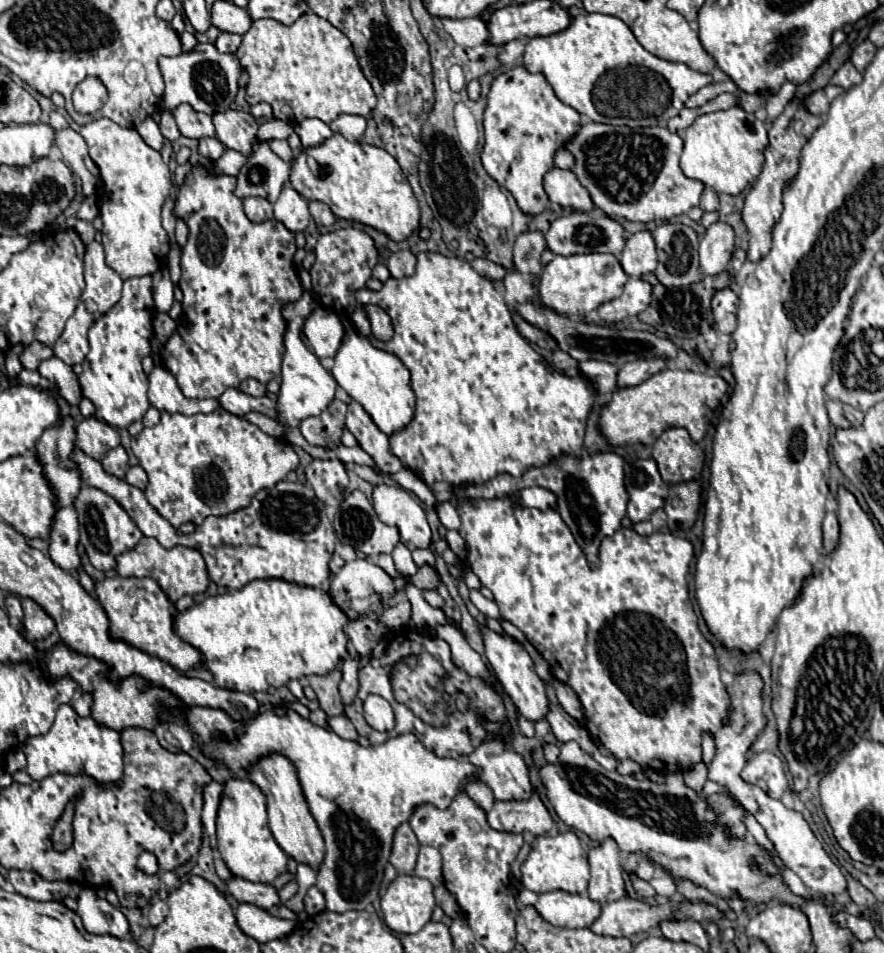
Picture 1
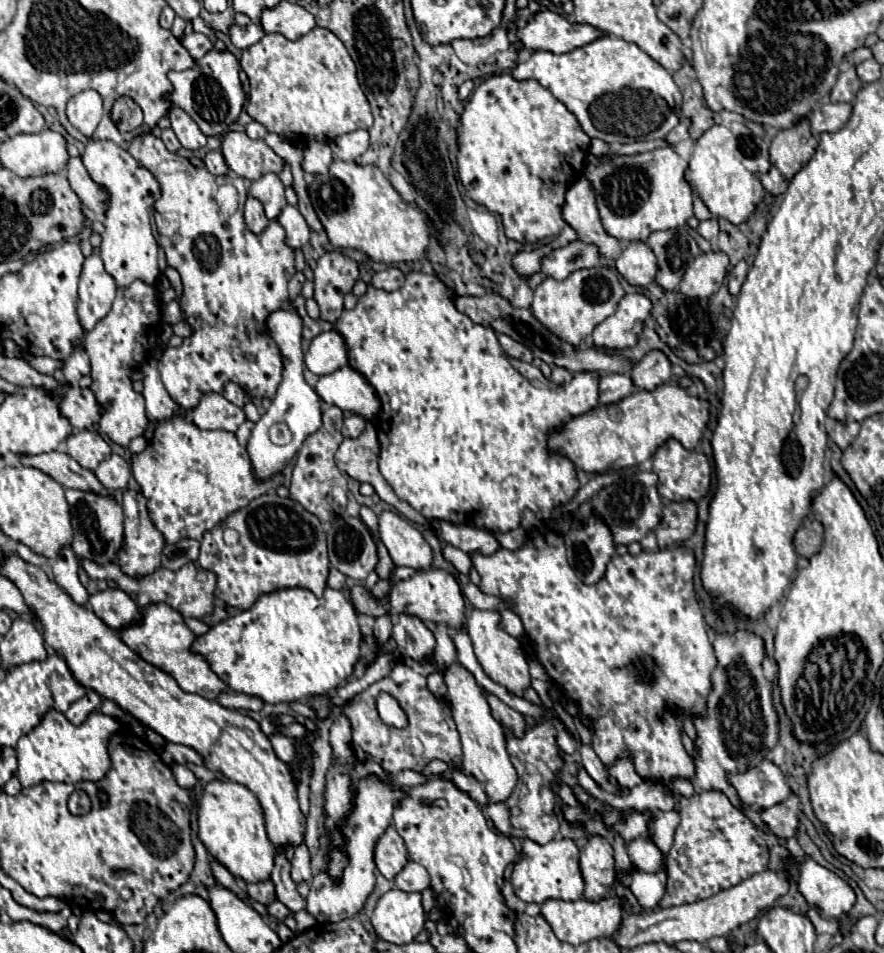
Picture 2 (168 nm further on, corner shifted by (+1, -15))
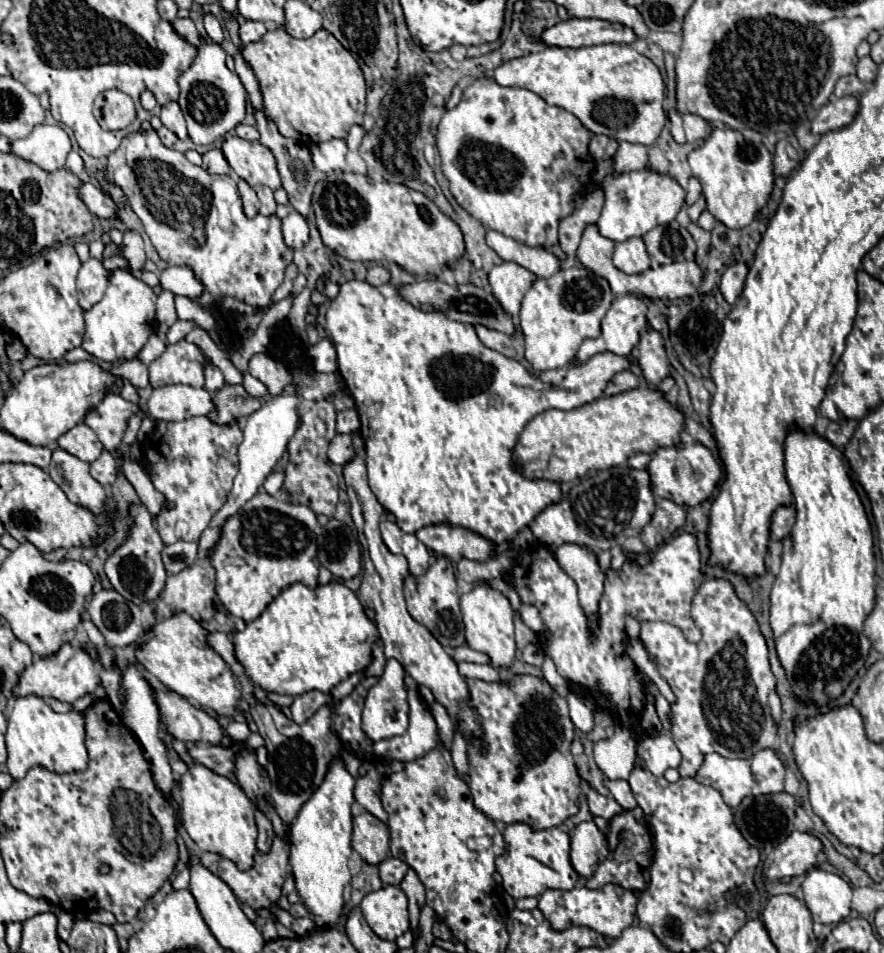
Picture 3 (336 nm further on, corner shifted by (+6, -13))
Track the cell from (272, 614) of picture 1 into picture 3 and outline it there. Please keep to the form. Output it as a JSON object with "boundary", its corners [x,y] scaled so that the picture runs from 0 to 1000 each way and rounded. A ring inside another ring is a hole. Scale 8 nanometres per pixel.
{"boundary":[[[382,611],[357,615],[355,619],[346,617],[344,613],[330,613],[319,619],[290,651],[281,653],[276,661],[262,663],[267,693],[276,699],[276,705],[281,707],[283,716],[301,726],[330,730],[351,724],[373,726],[396,707],[412,703],[421,693],[421,676],[425,669],[428,661],[412,644],[412,638],[403,623]]]}

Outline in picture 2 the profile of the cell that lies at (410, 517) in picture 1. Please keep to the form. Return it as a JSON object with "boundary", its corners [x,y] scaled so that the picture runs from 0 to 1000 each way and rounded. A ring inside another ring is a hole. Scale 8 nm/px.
{"boundary":[[[433,537],[429,541],[429,560],[447,594],[463,594],[469,598],[488,596],[488,573],[481,569],[476,558],[451,539]]]}

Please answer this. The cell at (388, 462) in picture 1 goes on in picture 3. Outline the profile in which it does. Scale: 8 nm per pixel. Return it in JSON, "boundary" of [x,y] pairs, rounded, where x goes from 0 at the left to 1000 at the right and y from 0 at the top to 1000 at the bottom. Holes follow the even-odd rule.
{"boundary":[[[387,430],[387,432],[382,432],[380,453],[394,455],[394,453],[403,453],[405,449],[407,449],[407,439],[405,439],[403,430]]]}

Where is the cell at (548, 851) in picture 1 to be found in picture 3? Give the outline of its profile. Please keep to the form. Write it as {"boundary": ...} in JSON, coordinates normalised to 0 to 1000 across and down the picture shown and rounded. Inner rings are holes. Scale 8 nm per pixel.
{"boundary":[[[577,865],[570,873],[572,894],[561,900],[561,913],[568,919],[570,934],[581,942],[611,940],[615,934],[647,934],[654,930],[656,919],[645,907],[645,877],[633,869],[602,871],[595,865]]]}

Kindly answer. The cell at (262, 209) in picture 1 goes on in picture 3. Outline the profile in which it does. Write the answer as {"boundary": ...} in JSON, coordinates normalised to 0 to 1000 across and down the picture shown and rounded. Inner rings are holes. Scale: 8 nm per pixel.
{"boundary":[[[269,189],[269,201],[271,201],[271,208],[276,212],[276,225],[278,225],[278,229],[287,229],[292,225],[292,218],[294,218],[290,201],[276,189]]]}

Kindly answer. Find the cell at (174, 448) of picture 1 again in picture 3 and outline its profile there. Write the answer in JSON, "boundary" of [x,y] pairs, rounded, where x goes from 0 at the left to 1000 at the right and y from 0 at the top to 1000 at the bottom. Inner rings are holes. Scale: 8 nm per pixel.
{"boundary":[[[231,437],[206,443],[176,443],[172,455],[176,476],[167,476],[165,485],[174,512],[183,516],[192,529],[172,546],[186,571],[197,571],[201,567],[224,569],[226,560],[235,554],[235,548],[249,531],[253,531],[262,514],[262,504],[269,495],[267,470],[271,464],[274,451],[269,443],[262,443],[262,447],[249,447]]]}

